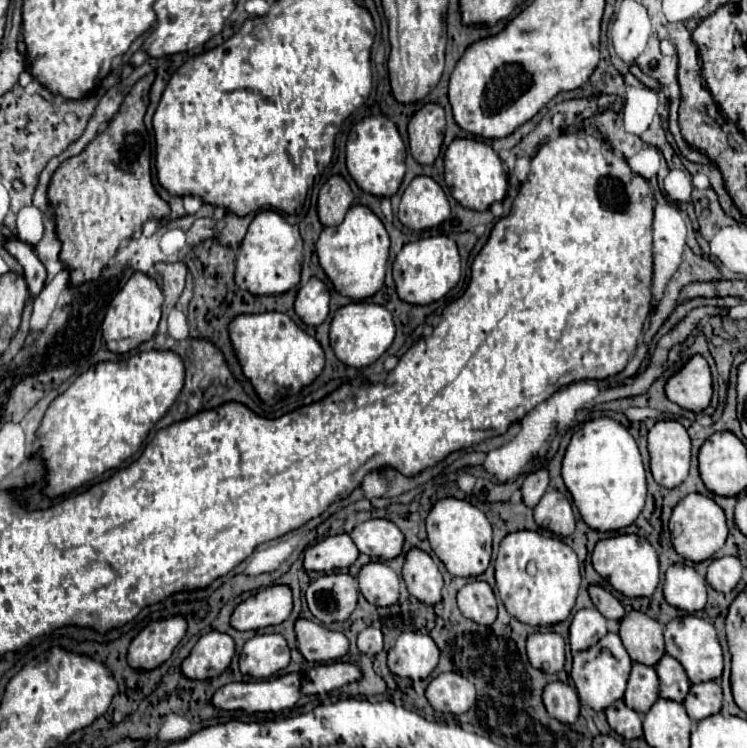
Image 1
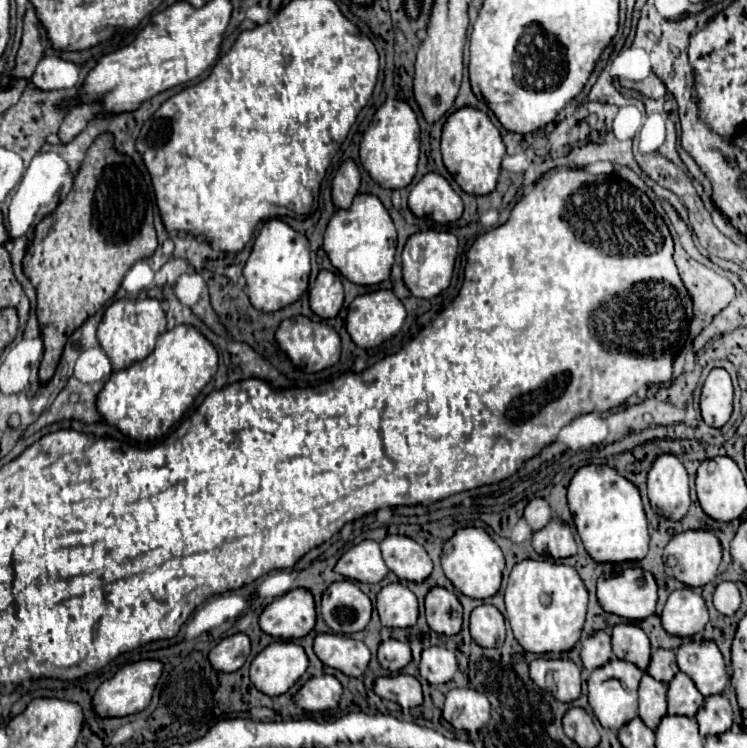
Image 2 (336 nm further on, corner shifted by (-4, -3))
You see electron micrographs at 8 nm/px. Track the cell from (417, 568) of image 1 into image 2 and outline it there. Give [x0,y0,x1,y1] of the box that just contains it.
[426,588,462,636]

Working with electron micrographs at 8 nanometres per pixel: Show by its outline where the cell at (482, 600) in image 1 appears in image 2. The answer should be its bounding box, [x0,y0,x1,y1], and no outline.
[470,604,504,648]

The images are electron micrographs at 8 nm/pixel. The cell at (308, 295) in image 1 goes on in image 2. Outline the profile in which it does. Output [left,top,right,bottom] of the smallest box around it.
[310,270,344,318]

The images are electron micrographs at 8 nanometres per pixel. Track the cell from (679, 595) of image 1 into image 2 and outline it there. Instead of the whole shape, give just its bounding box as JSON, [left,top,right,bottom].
[662,588,708,638]

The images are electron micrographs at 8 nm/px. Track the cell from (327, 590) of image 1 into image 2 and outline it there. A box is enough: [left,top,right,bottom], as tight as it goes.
[322,580,370,634]

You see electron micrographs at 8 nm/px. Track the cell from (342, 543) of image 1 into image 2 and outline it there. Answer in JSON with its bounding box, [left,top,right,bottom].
[336,540,388,584]

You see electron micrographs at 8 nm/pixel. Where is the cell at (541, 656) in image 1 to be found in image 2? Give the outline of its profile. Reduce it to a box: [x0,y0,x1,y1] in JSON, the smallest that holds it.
[530,658,582,702]

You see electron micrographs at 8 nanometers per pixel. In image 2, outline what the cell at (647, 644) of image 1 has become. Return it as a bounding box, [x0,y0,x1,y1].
[648,650,678,682]

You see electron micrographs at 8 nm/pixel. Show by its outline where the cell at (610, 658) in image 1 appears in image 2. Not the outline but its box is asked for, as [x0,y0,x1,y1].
[588,658,642,728]

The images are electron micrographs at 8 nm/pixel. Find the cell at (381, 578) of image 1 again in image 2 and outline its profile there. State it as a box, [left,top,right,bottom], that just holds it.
[376,582,418,628]

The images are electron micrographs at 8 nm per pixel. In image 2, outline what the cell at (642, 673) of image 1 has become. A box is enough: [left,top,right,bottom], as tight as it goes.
[638,674,666,730]

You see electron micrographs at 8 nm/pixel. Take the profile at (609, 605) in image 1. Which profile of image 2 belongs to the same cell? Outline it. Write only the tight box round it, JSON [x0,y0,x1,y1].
[612,624,650,672]

